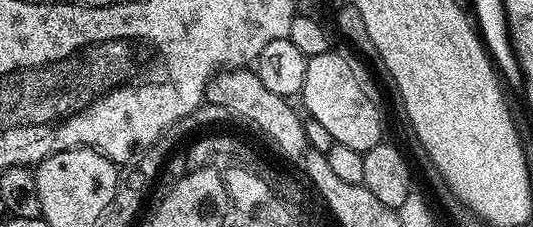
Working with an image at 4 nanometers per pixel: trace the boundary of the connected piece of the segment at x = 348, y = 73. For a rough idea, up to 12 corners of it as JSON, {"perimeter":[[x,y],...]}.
{"perimeter":[[348,52],[309,58],[299,97],[329,139],[382,144],[381,105]]}

